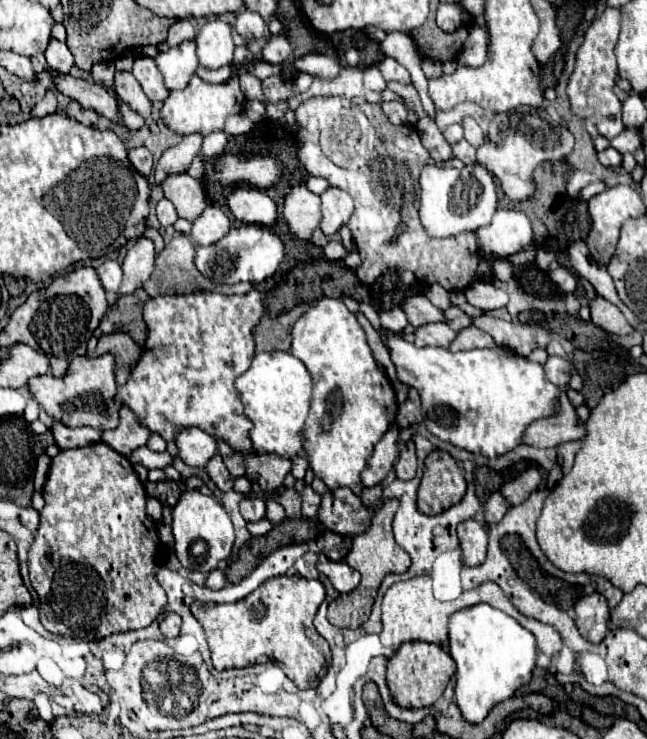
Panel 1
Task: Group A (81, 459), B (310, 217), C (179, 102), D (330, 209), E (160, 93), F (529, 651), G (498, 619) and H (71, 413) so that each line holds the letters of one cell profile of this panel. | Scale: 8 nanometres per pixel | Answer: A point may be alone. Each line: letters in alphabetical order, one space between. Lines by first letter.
A
B
C
D
E
F G
H

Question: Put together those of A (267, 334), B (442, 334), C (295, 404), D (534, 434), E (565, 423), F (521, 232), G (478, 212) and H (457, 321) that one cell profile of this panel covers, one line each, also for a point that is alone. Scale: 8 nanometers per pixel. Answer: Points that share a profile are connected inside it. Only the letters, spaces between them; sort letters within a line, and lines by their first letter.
A
B
C
D E
F
G
H

